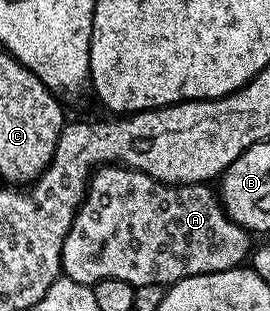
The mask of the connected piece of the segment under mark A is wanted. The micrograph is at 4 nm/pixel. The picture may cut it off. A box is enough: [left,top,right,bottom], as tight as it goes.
[61,164,252,288]

